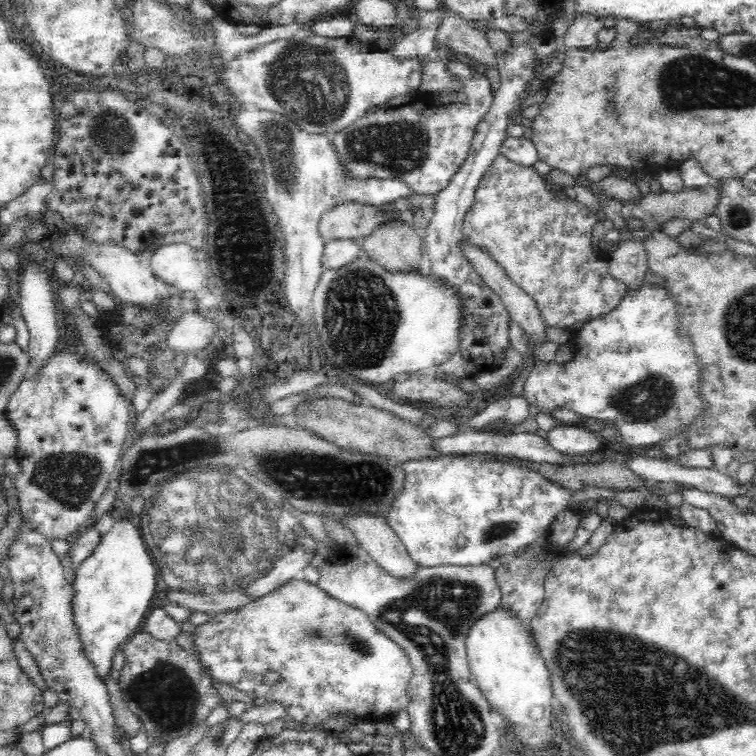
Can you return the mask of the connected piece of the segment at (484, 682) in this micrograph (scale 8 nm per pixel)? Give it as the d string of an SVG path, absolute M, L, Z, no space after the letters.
M498 606L472 624L465 640L465 647L470 672L473 674L472 678L487 702L496 704L494 710L498 710L506 720L510 720L508 726L514 732L514 736L518 736L516 740L520 740L524 744L524 748L532 748L532 750L546 748L550 744L550 740L554 738L554 728L550 722L553 711L550 704L554 704L552 700L554 696L553 690L550 690L549 670L544 659L540 656L540 651L536 648L536 641L534 641L534 637L528 628L514 613Z

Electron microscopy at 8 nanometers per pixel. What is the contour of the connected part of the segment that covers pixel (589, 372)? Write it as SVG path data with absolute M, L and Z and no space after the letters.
M645 280L638 290L628 289L612 312L583 322L582 327L573 332L568 346L573 358L564 365L555 361L546 366L533 362L521 394L528 405L536 406L539 412L548 414L555 408L567 408L583 418L612 425L620 433L623 448L648 450L688 427L700 410L704 410L704 401L696 392L700 378L696 353L692 353L688 337L676 334L676 299L662 285Z

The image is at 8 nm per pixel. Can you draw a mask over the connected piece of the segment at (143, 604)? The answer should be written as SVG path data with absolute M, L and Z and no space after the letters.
M115 522L114 528L101 536L88 559L75 569L76 576L71 582L73 621L82 648L102 679L112 670L116 650L141 625L154 596L158 574L144 545L141 532L132 526L132 522Z

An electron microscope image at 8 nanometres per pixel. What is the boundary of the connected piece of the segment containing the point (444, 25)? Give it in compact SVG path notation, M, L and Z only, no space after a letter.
M452 10L444 14L435 36L436 44L445 47L452 56L474 58L478 64L497 68L496 51L489 45L484 33L474 29Z

